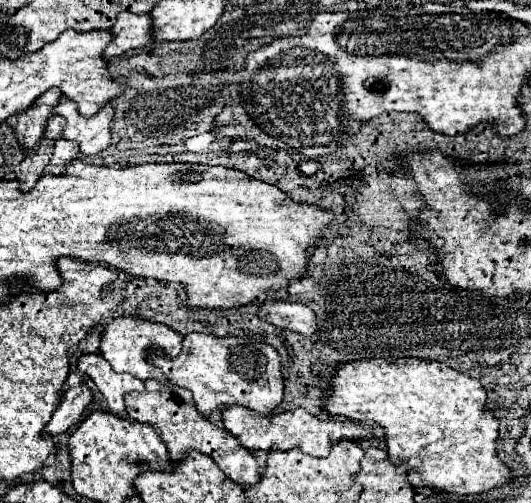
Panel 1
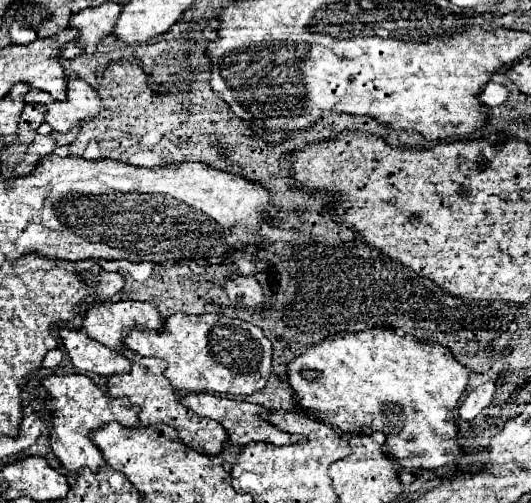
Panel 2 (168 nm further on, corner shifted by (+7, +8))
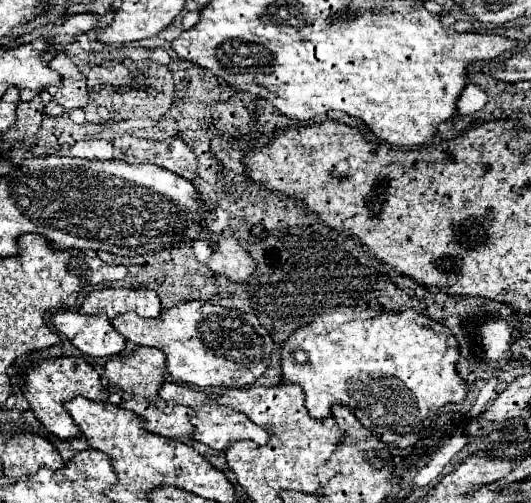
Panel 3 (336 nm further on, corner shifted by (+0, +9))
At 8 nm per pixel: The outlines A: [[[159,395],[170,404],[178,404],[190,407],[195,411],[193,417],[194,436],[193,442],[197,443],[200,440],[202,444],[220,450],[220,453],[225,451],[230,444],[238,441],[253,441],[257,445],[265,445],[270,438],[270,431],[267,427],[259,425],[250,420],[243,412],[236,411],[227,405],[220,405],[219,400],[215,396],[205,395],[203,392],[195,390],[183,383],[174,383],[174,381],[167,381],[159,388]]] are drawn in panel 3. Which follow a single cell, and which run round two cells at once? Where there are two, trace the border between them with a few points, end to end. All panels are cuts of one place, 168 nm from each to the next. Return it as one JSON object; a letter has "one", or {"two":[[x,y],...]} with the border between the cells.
{"A":"one"}

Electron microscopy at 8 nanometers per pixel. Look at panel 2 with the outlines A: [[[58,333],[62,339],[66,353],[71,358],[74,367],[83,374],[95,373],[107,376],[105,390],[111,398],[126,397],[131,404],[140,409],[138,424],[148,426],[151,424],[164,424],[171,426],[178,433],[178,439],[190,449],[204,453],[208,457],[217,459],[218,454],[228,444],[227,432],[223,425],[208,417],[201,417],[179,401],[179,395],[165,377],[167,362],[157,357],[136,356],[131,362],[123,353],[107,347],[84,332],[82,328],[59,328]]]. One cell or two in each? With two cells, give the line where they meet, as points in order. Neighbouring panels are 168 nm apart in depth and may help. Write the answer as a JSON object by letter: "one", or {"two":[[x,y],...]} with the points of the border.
{"A":{"two":[[132,362],[131,368],[126,372],[107,376]]}}

